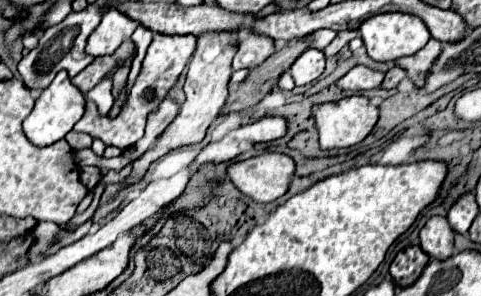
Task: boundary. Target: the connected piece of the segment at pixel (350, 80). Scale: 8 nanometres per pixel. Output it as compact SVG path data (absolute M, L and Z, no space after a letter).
M357 66L357 68L349 70L337 82L337 86L341 90L371 90L383 82L383 76L385 76L383 72L375 72L375 70L369 70L365 66Z

